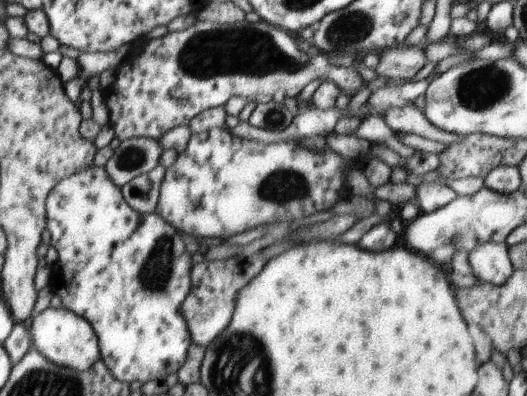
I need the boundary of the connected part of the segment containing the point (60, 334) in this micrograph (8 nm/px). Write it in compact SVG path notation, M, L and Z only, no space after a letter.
M48 306L44 311L35 315L28 325L32 333L33 346L55 364L81 372L90 370L102 358L99 337L95 332L94 325L86 317L79 316L71 309Z

